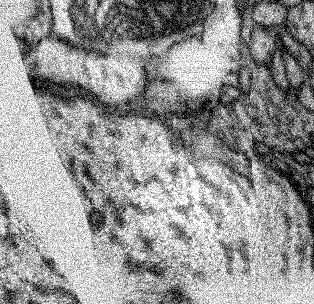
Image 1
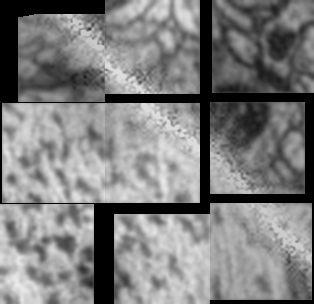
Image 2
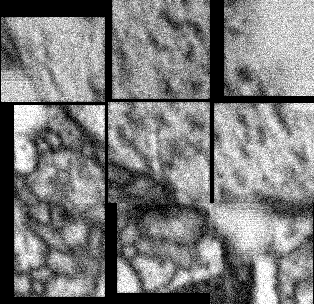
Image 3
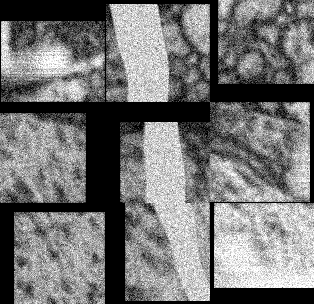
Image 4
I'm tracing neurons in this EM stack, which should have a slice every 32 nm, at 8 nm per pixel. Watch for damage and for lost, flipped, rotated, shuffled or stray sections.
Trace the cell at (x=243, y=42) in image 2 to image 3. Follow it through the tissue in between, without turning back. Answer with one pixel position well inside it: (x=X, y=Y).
(x=75, y=232)

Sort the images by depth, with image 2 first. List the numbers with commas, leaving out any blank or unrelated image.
2, 1, 3, 4

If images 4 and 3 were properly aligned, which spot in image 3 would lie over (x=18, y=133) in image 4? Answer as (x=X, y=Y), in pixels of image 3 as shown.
(x=280, y=172)

